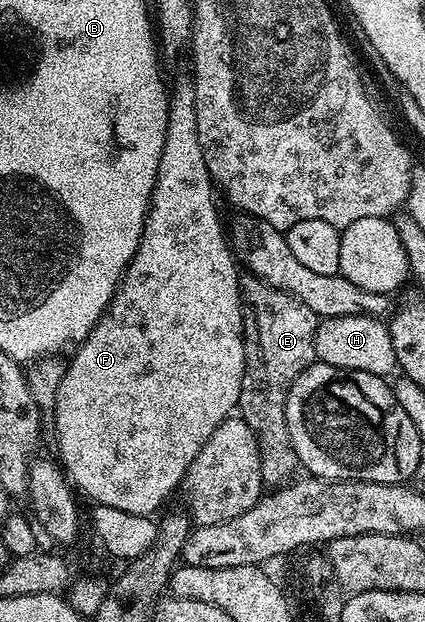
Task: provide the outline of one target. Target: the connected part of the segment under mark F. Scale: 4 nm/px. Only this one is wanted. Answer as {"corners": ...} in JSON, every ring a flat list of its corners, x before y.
{"corners":[[185,78,179,81,173,88,171,88,171,95,169,97,169,117,167,118,167,130,165,131,165,141,163,142,163,154,159,158,159,170,157,171,157,181,155,182,155,190,151,194,151,202,149,203,149,213,145,219,145,229,141,235,139,242,139,250,135,254,135,258,130,262,128,268,125,270,125,275,121,277,121,283,117,286,117,292,113,295,113,301,109,304,109,309,101,315,101,320,91,330,91,334,81,345,76,347,72,353,73,361,70,359,65,366,65,373,63,374,63,382,59,382,59,390,57,391,57,406,55,409,55,417,57,416,57,448,61,451,59,463,65,469,65,475,69,477,72,487,78,493,81,492,87,499,93,500,94,505,102,504,103,506,115,506,119,510,127,510,127,514,139,514,140,516,152,517,153,512,160,513,166,507,165,499,174,491,175,493,180,489,181,480,187,474,187,470,191,466,191,462,195,458,195,454,199,454,199,450,203,450,203,446,207,442,207,438,211,438,211,434,215,434,215,430,223,423,227,417,234,415,235,409,241,403,241,390,246,387,247,380,245,380,245,328,241,325,241,308,243,309,243,297,241,294,241,276,239,275,239,261,233,255,233,249,227,239,226,229,221,228,221,220,217,217,217,204,213,201,213,192,215,196,215,185,212,178,209,177,207,170,207,162,205,155,201,149,199,142,199,134,197,133,197,115,195,114,195,86,192,79]]}

